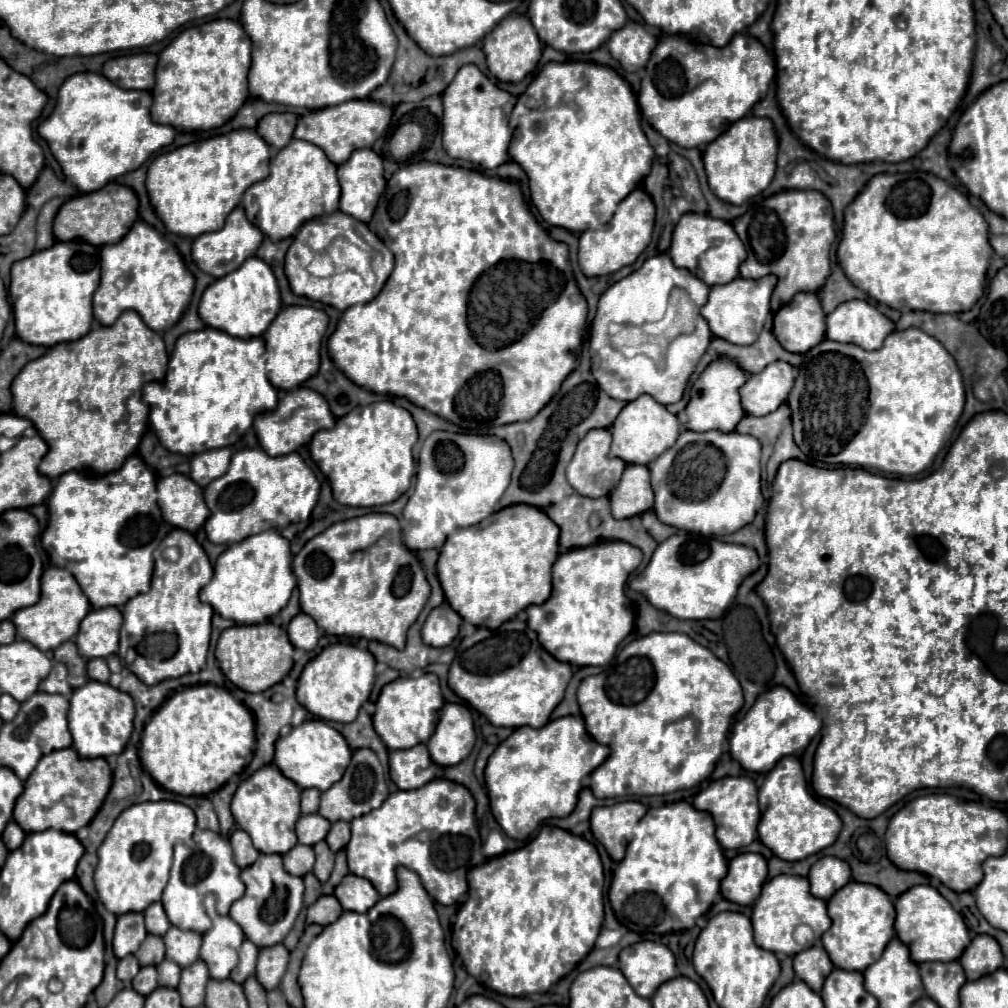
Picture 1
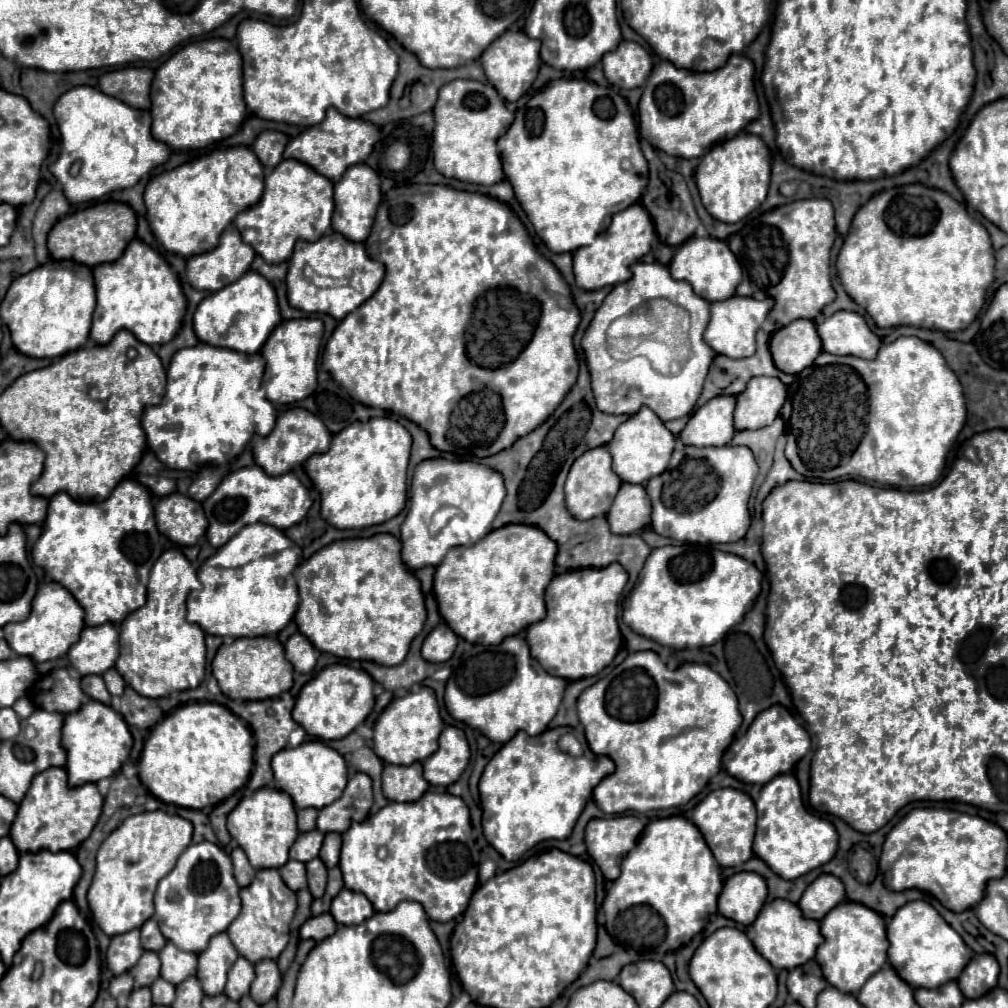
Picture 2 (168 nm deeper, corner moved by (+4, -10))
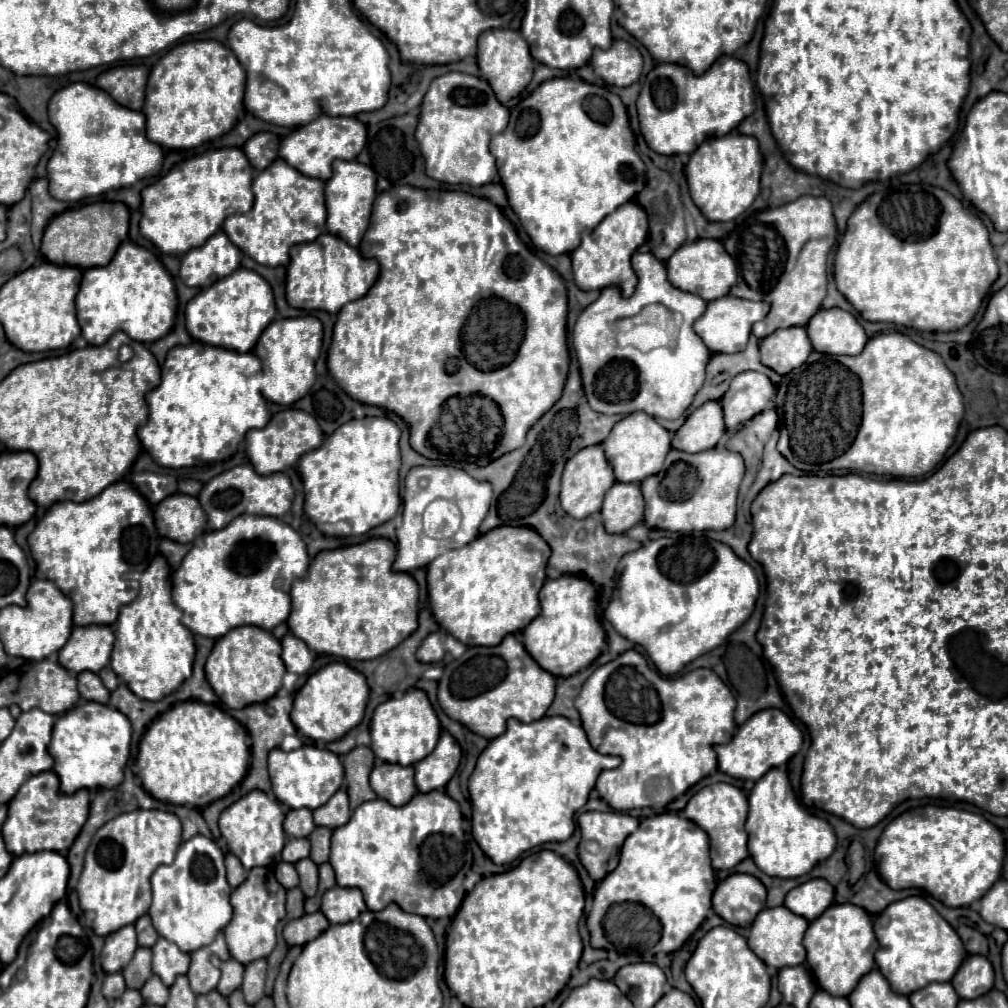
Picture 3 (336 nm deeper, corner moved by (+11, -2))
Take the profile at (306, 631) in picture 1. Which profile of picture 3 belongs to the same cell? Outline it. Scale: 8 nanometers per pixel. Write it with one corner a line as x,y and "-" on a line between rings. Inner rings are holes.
287,633
281,639
281,645
283,645
281,659
283,659
287,671
305,675
313,665
313,653
309,651
309,647
301,639
295,639
291,633

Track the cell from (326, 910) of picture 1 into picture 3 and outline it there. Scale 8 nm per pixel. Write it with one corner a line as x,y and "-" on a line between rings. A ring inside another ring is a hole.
317,911
317,913
303,915
299,919
289,921
285,925
285,929
283,929
283,937
285,937
285,941
287,941
289,947
293,947
293,945
305,945
305,943
317,939
327,927
329,927
327,917
321,911

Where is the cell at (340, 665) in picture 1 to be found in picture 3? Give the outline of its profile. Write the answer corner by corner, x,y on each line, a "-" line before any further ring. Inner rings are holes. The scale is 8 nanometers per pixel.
335,661
313,673
307,679
307,683
297,691
291,711
291,721
299,733
303,733
313,741
321,743
339,741
341,737
345,737
347,731
351,731
361,723
367,699
369,699
369,687
365,677
359,671
351,669
349,665

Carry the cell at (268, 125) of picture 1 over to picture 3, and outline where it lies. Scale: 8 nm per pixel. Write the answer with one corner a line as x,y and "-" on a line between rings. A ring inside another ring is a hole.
257,133
243,145
243,153
257,171
269,167
277,159
277,151
279,151
279,137
273,133

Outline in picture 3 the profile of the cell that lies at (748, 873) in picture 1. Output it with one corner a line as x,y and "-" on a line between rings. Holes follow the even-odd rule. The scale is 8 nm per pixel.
735,873
715,889
713,909
727,923
749,927
757,913
765,909
765,897
767,891
757,877

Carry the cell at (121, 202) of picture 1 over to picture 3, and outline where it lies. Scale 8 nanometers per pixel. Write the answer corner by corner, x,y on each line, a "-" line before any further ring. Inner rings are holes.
99,201
83,205
79,209
69,209
47,225
47,231
41,241
41,253
49,263
69,265
77,269
103,267
111,261
117,247
127,241
129,231
129,209
123,203

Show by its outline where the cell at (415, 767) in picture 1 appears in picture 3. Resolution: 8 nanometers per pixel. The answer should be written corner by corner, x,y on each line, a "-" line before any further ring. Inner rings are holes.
381,763
371,771
369,783
377,797
387,799
395,807
409,803
411,797
417,793
413,781
413,767

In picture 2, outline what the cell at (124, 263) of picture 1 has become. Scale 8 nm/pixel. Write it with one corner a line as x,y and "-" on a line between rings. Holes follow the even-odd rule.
134,237
118,261
96,265
92,271
98,297
90,329
94,343
108,343
120,329
132,331
146,345
164,345
176,335
186,311
186,297
176,273
158,251

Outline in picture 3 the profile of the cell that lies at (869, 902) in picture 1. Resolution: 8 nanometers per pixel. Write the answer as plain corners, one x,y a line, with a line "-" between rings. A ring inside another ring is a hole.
833,903
819,919
815,919
815,923
809,923
803,947
807,949
807,965
817,985
829,995
847,997
857,987
859,979
875,967
873,955
879,943
875,939
871,917
867,915
867,911
851,903

